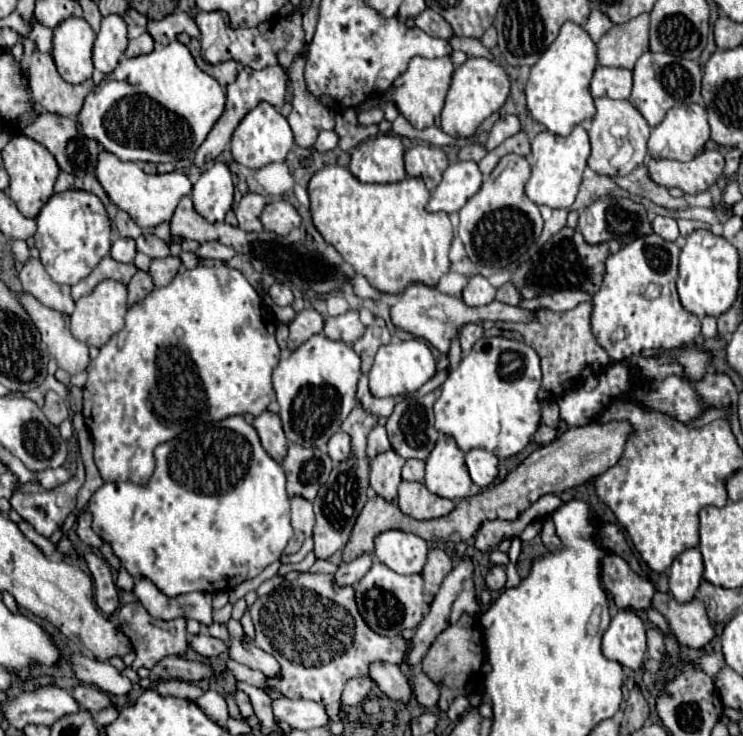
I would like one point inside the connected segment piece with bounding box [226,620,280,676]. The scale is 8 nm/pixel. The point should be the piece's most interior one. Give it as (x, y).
(250, 655)

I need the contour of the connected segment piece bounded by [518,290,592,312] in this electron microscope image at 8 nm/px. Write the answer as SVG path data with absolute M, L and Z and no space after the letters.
M560 290L556 294L548 294L544 298L534 298L534 300L522 300L518 306L524 310L536 310L540 306L548 306L550 310L564 312L576 308L580 302L590 302L592 296L582 290Z

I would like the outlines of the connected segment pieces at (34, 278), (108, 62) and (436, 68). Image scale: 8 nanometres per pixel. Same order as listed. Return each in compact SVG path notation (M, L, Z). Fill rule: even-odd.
M30 258L20 274L20 284L26 292L30 292L36 300L40 300L42 304L60 310L64 314L72 314L74 310L74 300L70 298L70 288L68 286L60 286L56 284L44 270L40 258Z
M110 14L102 18L102 26L96 36L94 50L92 50L94 68L104 74L110 74L120 62L126 46L128 46L126 22L122 20L122 16Z
M416 56L416 58L410 60L408 70L382 94L382 104L384 104L384 98L386 98L386 102L394 102L396 108L400 110L400 114L416 130L424 130L424 128L432 126L434 124L434 118L442 112L444 98L446 98L450 80L452 80L452 72L454 72L454 66L450 62L450 56L434 58L434 60Z

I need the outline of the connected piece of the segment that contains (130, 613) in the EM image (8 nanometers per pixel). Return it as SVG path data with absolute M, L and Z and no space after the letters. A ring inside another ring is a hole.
M134 602L134 604L126 604L120 608L118 622L120 622L120 628L124 630L124 634L128 634L128 638L134 644L134 650L136 650L136 660L132 664L134 670L152 668L160 658L170 656L170 654L184 654L188 648L188 632L186 632L184 618L158 620L158 618L152 618L140 602Z

